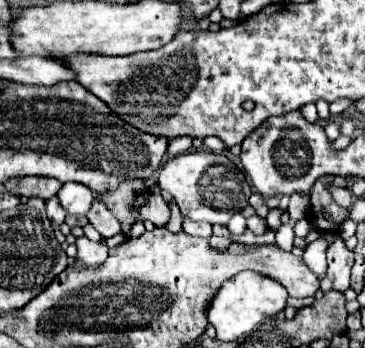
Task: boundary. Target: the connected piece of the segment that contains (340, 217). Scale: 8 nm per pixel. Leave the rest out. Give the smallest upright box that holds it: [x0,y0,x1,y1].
[308,178,348,230]

